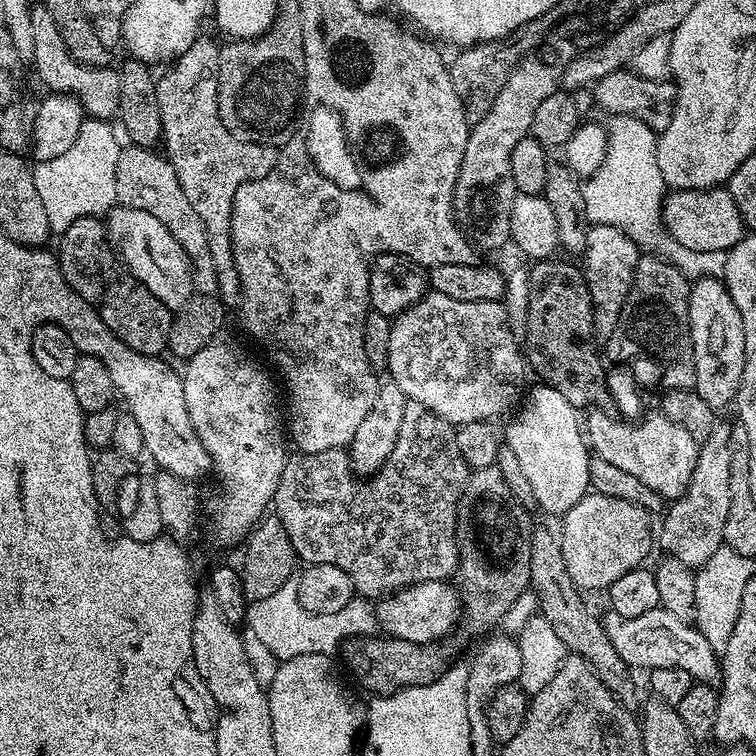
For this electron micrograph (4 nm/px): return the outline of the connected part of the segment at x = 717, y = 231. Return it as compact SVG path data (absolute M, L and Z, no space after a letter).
M727 187L681 188L665 195L664 206L660 210L665 230L686 250L718 250L727 252L746 235L744 219L734 206Z

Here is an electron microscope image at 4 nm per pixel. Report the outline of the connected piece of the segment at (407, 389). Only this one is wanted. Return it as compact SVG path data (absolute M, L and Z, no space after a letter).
M429 290L417 304L412 304L392 320L390 358L386 369L387 375L392 375L389 376L391 383L397 384L409 400L426 406L453 426L479 420L495 421L503 412L511 413L526 388L524 368L526 372L521 345L499 300L458 302L458 298L446 298L446 294Z

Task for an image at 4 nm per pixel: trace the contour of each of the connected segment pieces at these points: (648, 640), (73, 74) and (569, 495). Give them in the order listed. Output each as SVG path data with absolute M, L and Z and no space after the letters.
M664 608L646 610L638 618L622 618L616 612L605 611L602 623L614 650L633 670L651 670L662 666L678 666L686 670L697 684L719 685L722 680L722 660L715 650L702 638L702 634L688 620L670 614Z
M36 6L31 9L31 14L30 22L34 25L34 54L30 64L31 67L36 67L41 82L53 93L73 96L89 117L111 121L119 113L122 98L119 71L112 66L95 68L78 62L66 50L54 26L54 18L50 18L50 10L46 10L43 6Z
M543 382L537 385L527 389L508 429L503 429L502 440L518 457L530 481L530 490L534 490L536 508L562 518L590 491L590 449L578 409L550 385Z

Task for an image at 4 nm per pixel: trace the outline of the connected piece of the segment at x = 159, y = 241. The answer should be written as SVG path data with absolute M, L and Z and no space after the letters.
M115 205L106 216L105 228L108 231L108 241L116 250L128 273L135 280L142 282L158 302L167 306L169 312L175 314L188 305L194 295L192 286L192 265L188 256L178 246L178 238L174 238L154 214L146 210L128 205Z

